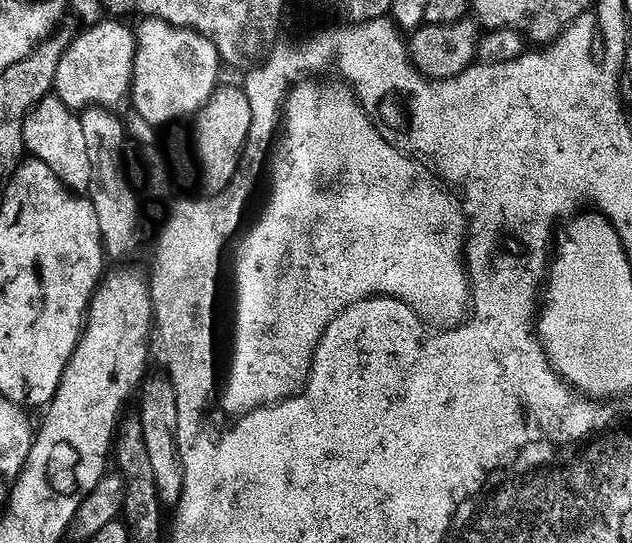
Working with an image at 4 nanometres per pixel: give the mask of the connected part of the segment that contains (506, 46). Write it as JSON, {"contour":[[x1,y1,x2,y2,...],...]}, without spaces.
{"contour":[[472,20,458,21,456,25,427,25,408,38,409,59,421,76,434,81,447,81,450,77,457,77,474,64,473,56,482,65,499,65,511,63,515,59,524,57,527,52,527,42,520,33,513,29,497,29,486,32,485,38,477,45,478,26]]}

